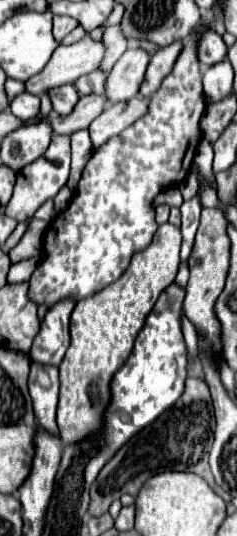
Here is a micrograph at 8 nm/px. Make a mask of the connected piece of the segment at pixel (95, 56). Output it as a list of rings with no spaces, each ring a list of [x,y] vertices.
[[[88,35],[74,45],[58,45],[46,67],[24,83],[26,91],[32,95],[42,95],[54,87],[74,83],[78,77],[96,71],[102,55],[102,43],[92,41]]]

